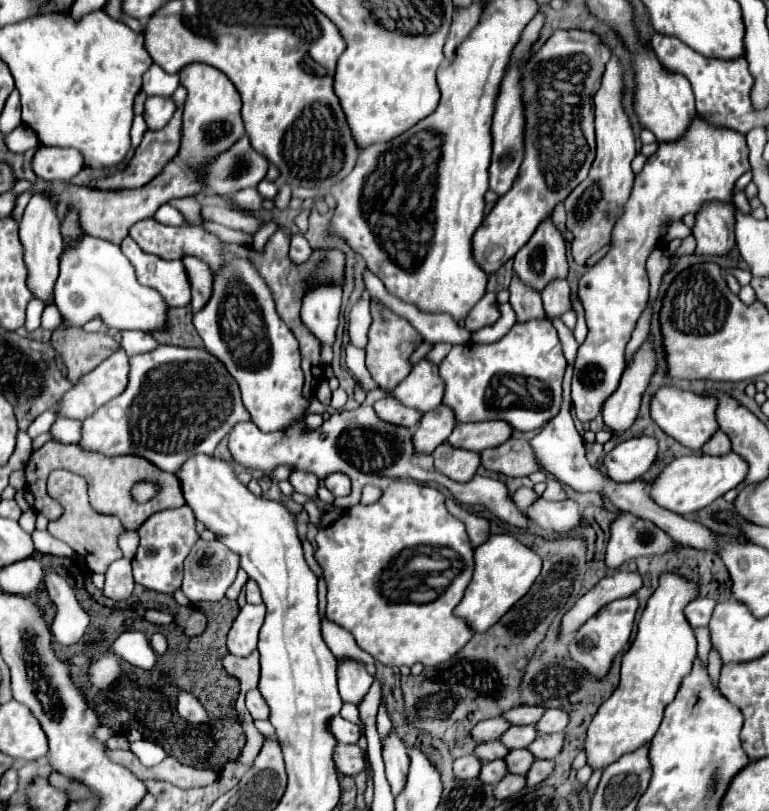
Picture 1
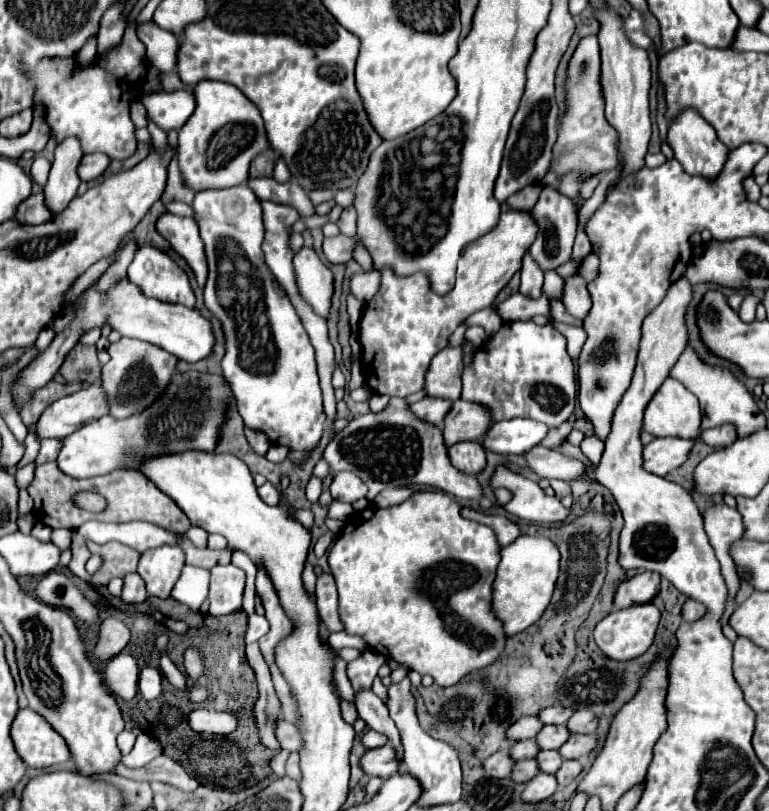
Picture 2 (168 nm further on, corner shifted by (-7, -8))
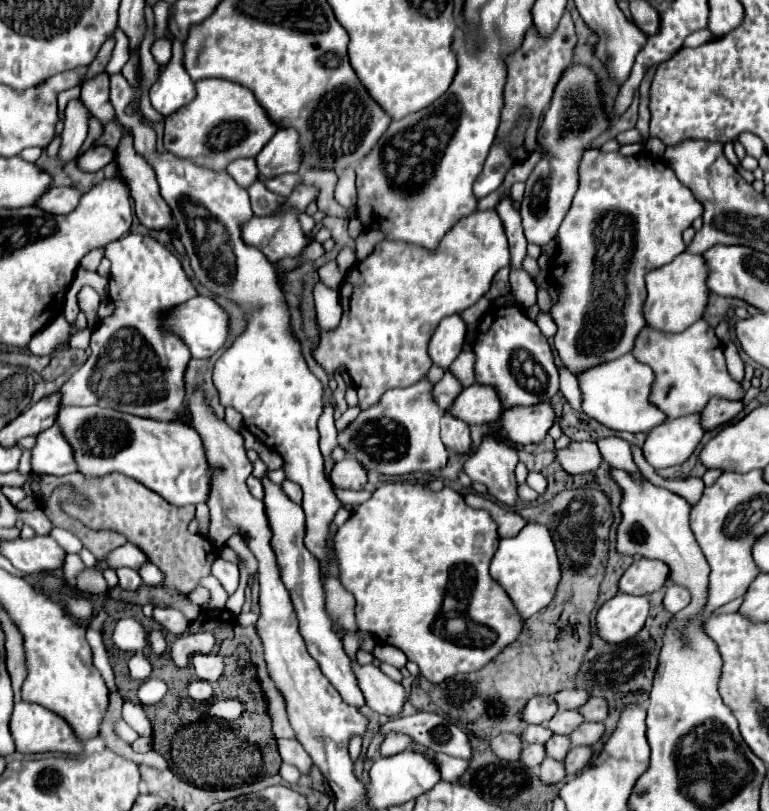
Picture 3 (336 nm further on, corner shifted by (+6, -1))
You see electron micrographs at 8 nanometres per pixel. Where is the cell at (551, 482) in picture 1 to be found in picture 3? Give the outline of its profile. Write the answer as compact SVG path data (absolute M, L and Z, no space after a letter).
M528 472L526 482L528 482L528 486L534 488L538 494L544 494L544 490L546 490L546 478L544 478L542 474L538 474L538 472Z

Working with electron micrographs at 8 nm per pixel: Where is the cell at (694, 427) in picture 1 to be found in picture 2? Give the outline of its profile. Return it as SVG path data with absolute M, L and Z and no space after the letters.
M667 379L659 391L653 395L649 407L645 409L643 417L643 429L653 433L655 437L679 437L679 439L693 439L697 441L701 435L701 411L699 411L699 401L695 395L691 395L679 381Z

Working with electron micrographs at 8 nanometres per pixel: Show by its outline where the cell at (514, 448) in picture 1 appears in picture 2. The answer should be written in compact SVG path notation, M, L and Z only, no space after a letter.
M537 445L531 451L527 451L525 461L527 461L527 467L543 479L573 481L585 475L585 467L579 461L569 459L559 451L547 449L543 445Z

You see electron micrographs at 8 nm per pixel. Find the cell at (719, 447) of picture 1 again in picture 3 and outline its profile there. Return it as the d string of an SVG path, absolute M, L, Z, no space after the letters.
M716 396L702 410L702 424L706 430L718 428L718 426L730 422L740 410L742 410L740 400L724 400L724 398Z

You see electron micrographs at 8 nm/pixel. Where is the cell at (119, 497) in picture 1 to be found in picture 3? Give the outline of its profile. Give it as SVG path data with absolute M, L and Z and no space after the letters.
M74 472L68 476L38 476L42 496L50 496L56 486L74 486L78 494L88 498L86 508L74 508L74 518L94 530L116 530L128 538L128 542L136 544L150 562L154 562L162 574L162 586L174 586L178 592L190 594L200 578L210 576L210 568L218 556L218 550L206 536L194 536L188 532L188 524L194 518L192 506L176 508L162 500L156 492L144 488L140 482L122 476L122 474L108 474L98 480L86 480L82 474Z

